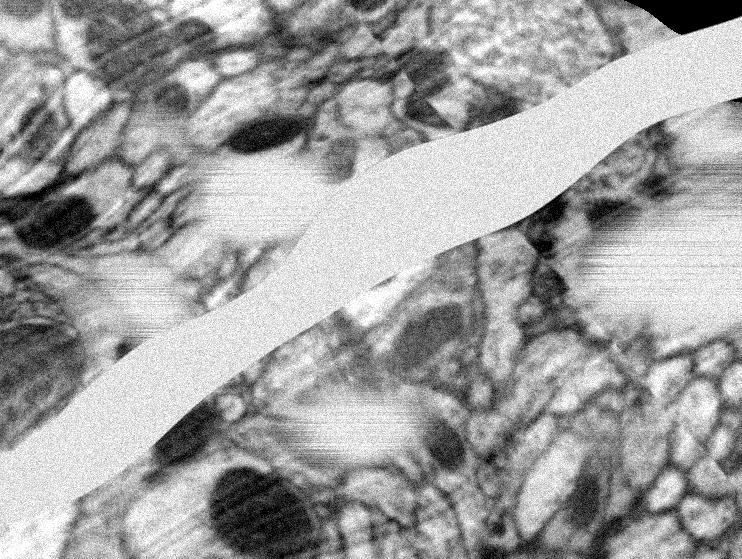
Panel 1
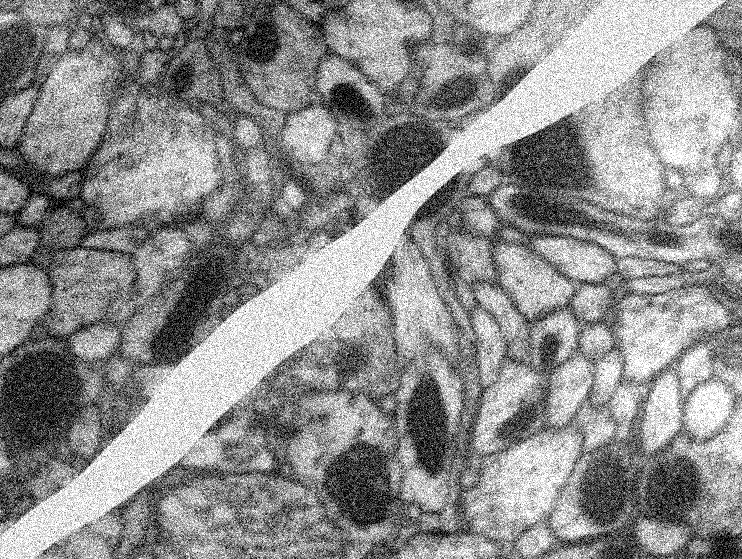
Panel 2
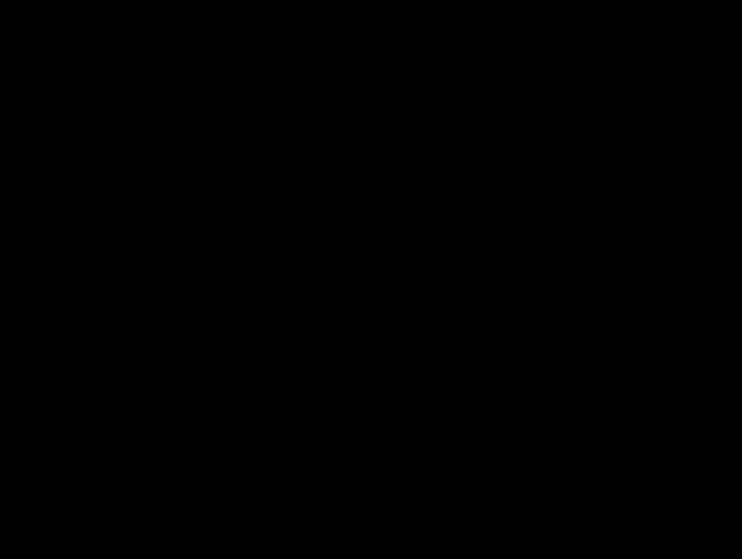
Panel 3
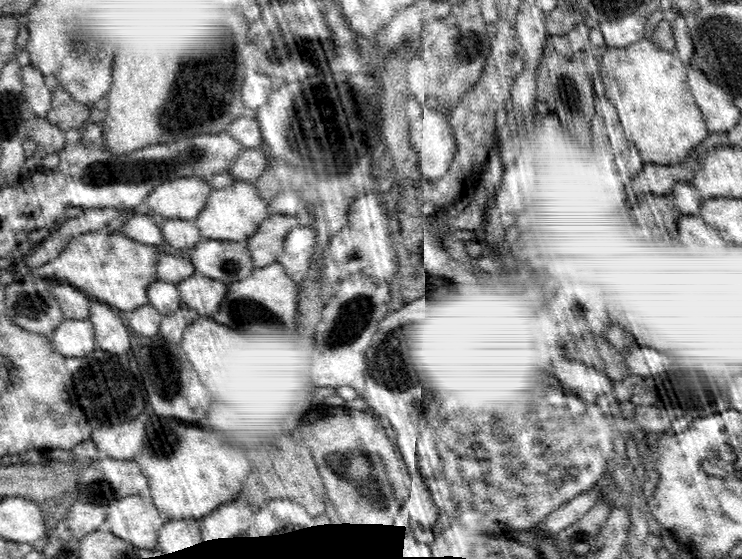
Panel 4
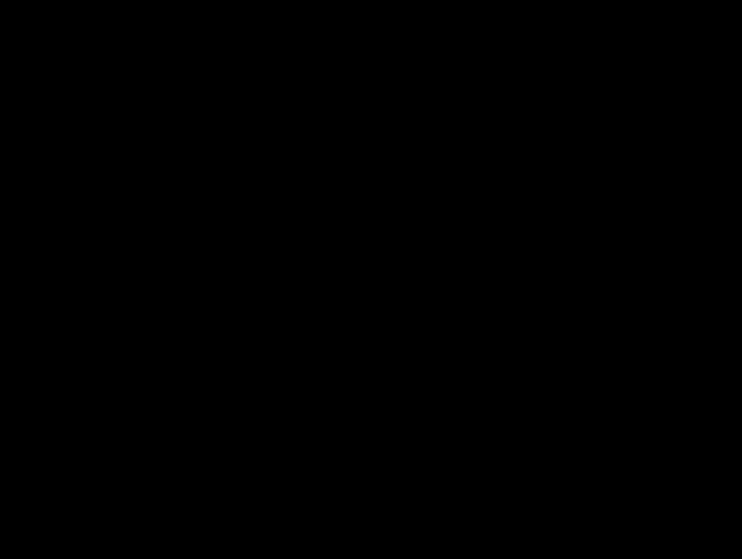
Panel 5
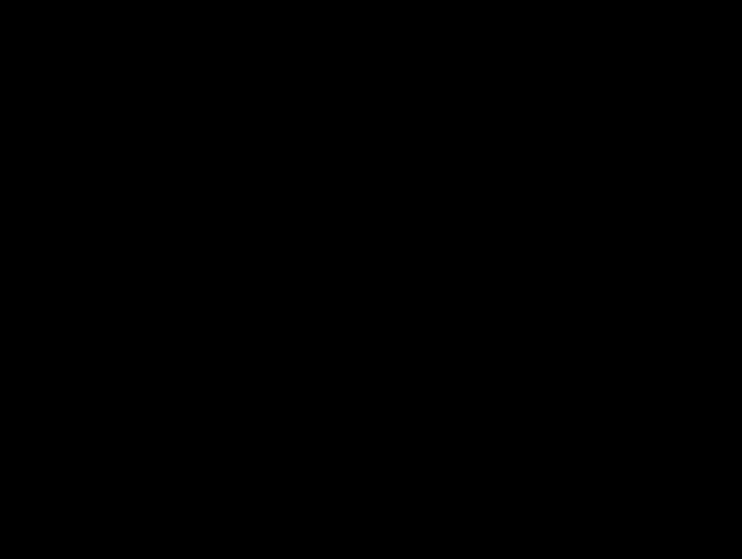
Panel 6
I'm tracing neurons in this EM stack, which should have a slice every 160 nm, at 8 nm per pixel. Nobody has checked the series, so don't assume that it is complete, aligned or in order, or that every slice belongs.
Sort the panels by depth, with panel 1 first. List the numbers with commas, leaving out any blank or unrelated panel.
1, 4, 2

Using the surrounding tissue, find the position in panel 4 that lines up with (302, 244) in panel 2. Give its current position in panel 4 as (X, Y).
(445, 253)

